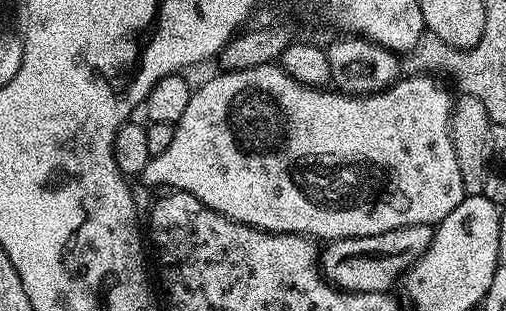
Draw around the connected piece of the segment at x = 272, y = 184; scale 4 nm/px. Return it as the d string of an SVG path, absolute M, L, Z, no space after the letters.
M280 64L260 65L250 69L230 69L218 72L218 77L205 81L193 89L183 115L173 126L171 144L167 151L150 157L147 167L139 174L147 185L166 185L164 188L178 193L190 193L208 209L214 209L228 221L238 221L261 229L265 233L299 233L302 237L320 239L328 243L340 237L366 237L391 231L408 225L431 225L436 227L466 197L463 176L456 159L456 147L450 133L450 118L453 115L454 98L444 89L440 80L429 75L405 75L386 89L377 93L354 95L334 91L329 87L317 88L297 82L281 69Z

